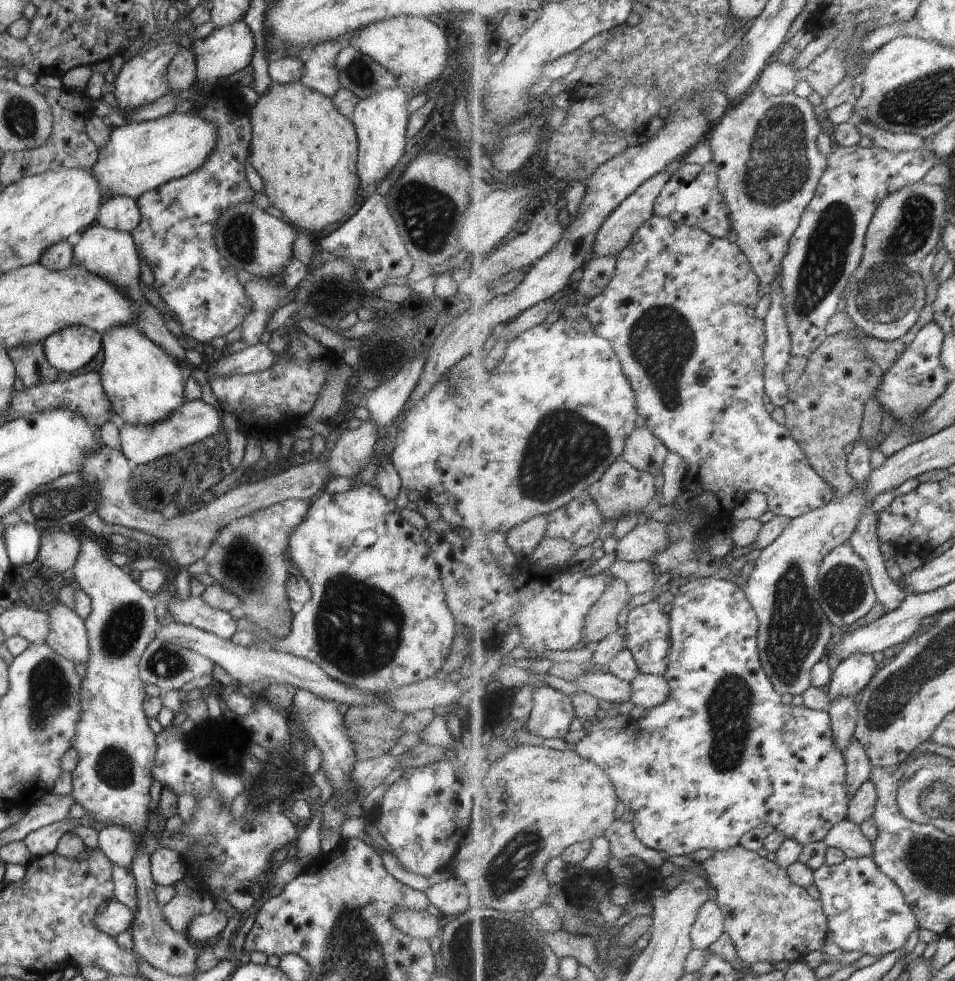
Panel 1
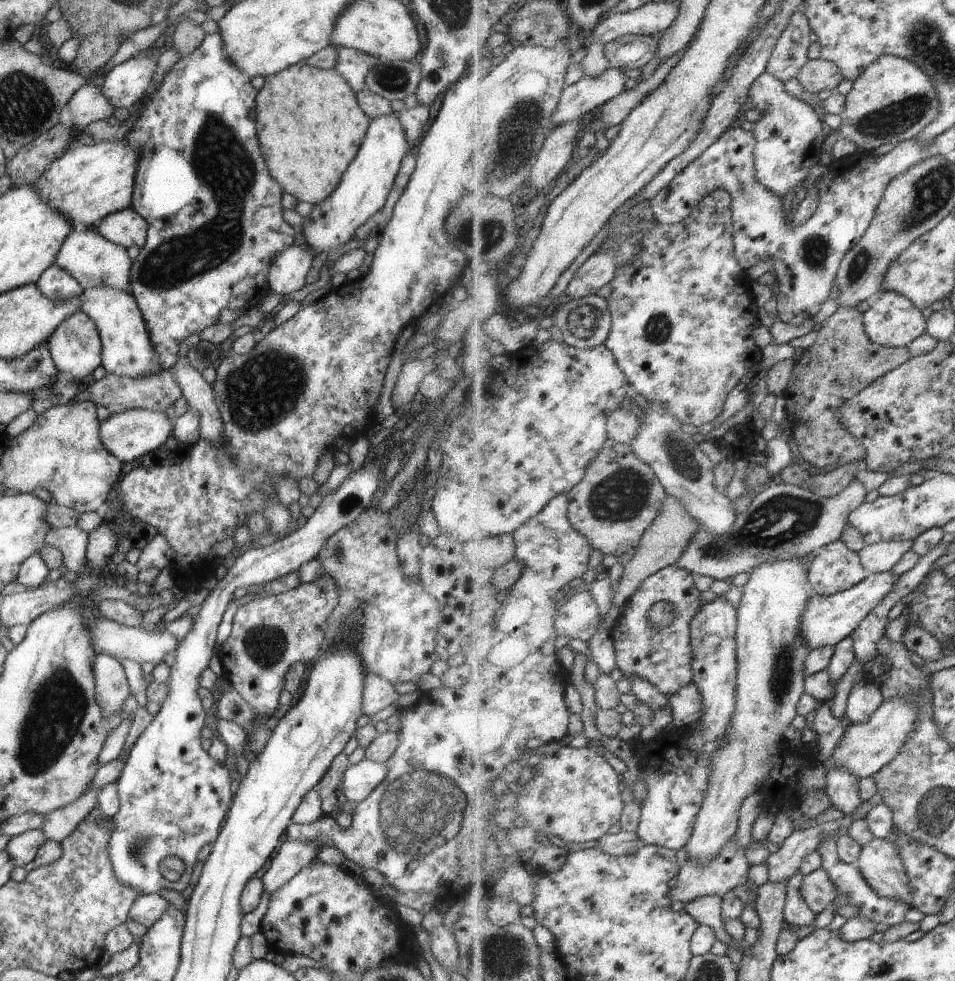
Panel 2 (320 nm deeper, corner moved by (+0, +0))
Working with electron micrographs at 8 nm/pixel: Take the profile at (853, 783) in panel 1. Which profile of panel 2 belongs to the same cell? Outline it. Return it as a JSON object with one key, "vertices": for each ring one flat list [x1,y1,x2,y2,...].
{"vertices":[[839,820,827,821,814,828,804,831,794,831,794,833,782,844,780,849,773,853,766,862,769,874,769,880,772,883,785,883,795,876,797,871,801,871,806,877,822,867,822,854,819,854,818,848,823,840,829,837,839,838]]}

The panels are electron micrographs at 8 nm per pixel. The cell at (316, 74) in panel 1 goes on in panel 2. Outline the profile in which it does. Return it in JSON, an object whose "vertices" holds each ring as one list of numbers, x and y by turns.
{"vertices":[[336,47,336,51,336,63,333,69,347,81,355,93,365,89,364,78,367,71,382,60,345,47]]}

